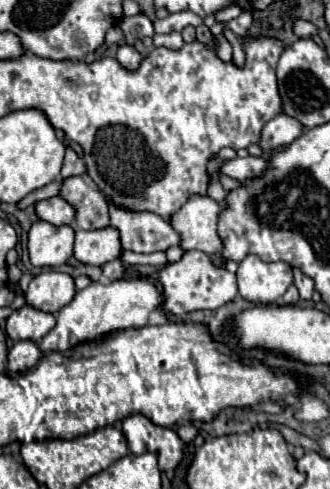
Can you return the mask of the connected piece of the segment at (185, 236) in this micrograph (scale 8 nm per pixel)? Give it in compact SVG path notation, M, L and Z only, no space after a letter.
M202 194L190 196L188 202L170 216L172 228L180 236L180 248L202 250L206 254L216 254L222 250L222 242L216 232L220 206Z

